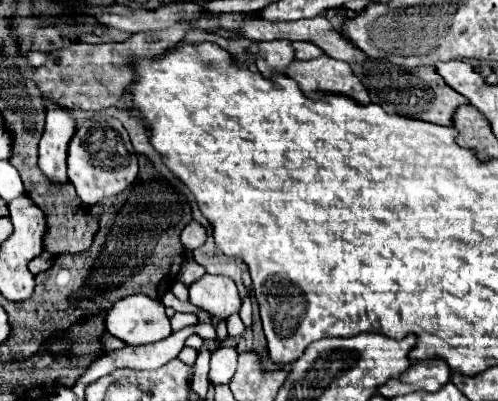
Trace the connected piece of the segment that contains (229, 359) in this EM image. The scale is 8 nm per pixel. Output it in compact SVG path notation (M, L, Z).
M218 346L212 352L208 380L212 384L228 384L232 380L232 374L236 372L236 360L238 360L238 352L234 348Z

